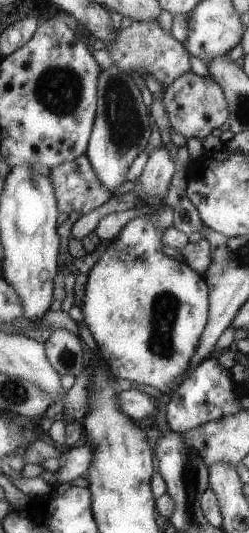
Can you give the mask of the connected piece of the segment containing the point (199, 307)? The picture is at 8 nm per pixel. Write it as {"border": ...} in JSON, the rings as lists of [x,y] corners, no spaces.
{"border":[[[154,210],[150,215],[134,217],[126,223],[124,228],[120,231],[120,234],[115,240],[112,240],[107,251],[105,251],[101,257],[97,260],[95,265],[91,268],[87,274],[88,280],[85,285],[85,289],[79,295],[83,295],[82,305],[79,306],[83,313],[84,323],[87,324],[89,331],[91,331],[98,349],[102,353],[102,357],[111,372],[115,377],[121,377],[121,379],[129,379],[134,383],[143,383],[145,385],[151,385],[155,389],[159,389],[161,392],[165,392],[172,382],[181,376],[189,367],[192,357],[196,353],[196,349],[201,345],[201,339],[203,337],[204,329],[208,325],[209,321],[209,302],[211,290],[207,289],[208,284],[203,281],[201,275],[197,275],[196,270],[192,268],[187,262],[182,262],[171,258],[171,256],[163,255],[163,245],[161,243],[161,233],[164,230],[157,229],[153,223],[151,223],[151,215],[156,213]]]}

